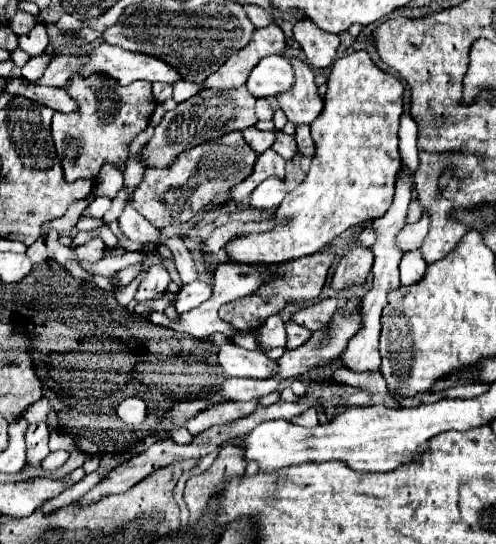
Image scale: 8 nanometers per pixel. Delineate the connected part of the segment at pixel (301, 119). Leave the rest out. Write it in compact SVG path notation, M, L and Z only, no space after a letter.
M292 57L290 65L294 69L296 81L286 93L278 93L276 101L286 113L288 121L292 121L294 125L310 125L322 111L322 97L318 95L318 87L314 83L314 73L310 65L306 65L298 57Z

